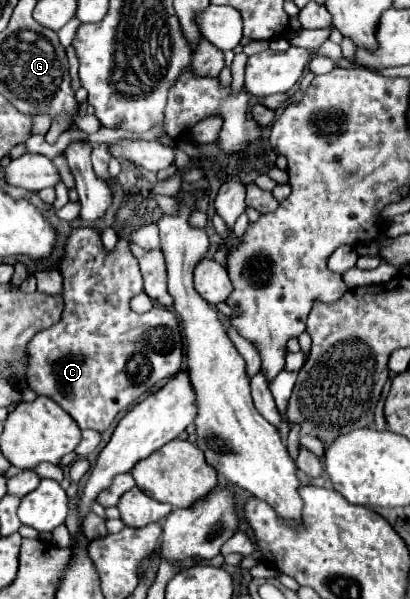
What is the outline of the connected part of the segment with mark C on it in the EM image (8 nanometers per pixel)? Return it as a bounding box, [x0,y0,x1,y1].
[27,228,183,432]

